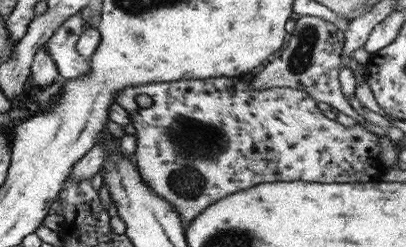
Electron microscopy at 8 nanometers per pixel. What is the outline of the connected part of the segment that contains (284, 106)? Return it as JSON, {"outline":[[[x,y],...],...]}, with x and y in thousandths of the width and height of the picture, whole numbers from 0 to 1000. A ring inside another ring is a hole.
{"outline":[[[616,308],[502,316],[502,324],[433,324],[406,336],[382,332],[330,344],[291,360],[291,368],[281,377],[281,417],[293,421],[313,453],[320,478],[320,502],[325,502],[333,522],[335,599],[325,632],[333,640],[330,668],[335,672],[340,709],[345,709],[355,741],[365,741],[365,757],[369,757],[384,789],[399,798],[399,806],[414,814],[414,822],[426,826],[429,854],[443,879],[448,927],[458,927],[458,911],[468,903],[468,891],[478,887],[490,858],[527,822],[527,814],[581,773],[616,761],[616,753],[623,757],[626,745],[719,733],[776,741],[931,737],[936,721],[941,721],[941,700],[951,680],[936,648],[936,615],[941,615],[941,603],[936,603],[936,587],[931,587],[931,547],[909,534],[882,498],[869,510],[847,514],[830,490],[798,474],[798,466],[788,457],[791,449],[778,433],[781,413],[749,368],[685,348],[621,364],[621,348],[616,348]],[[340,381],[369,389],[374,401],[372,425],[362,437],[340,429],[333,413],[333,397]]]}

